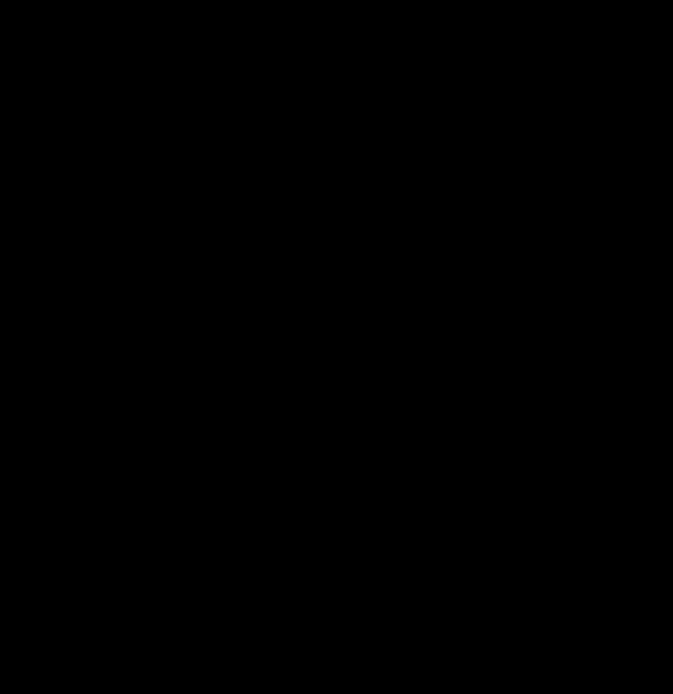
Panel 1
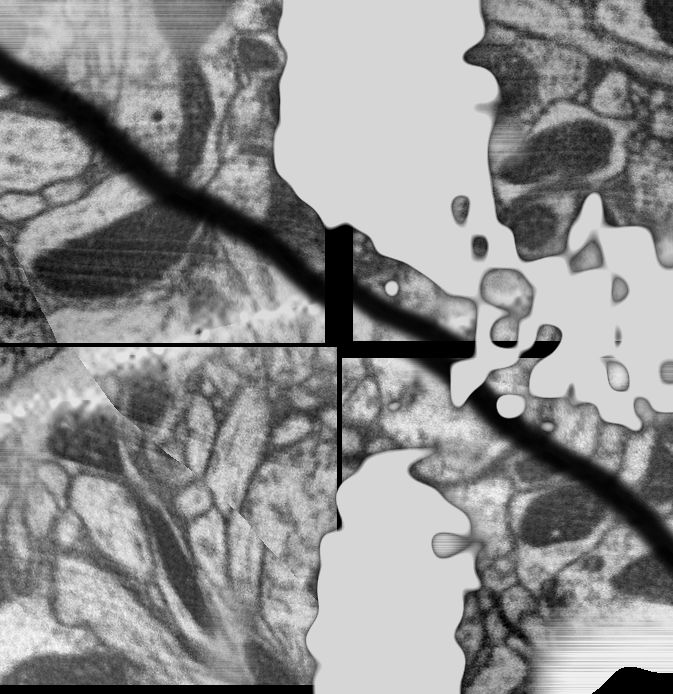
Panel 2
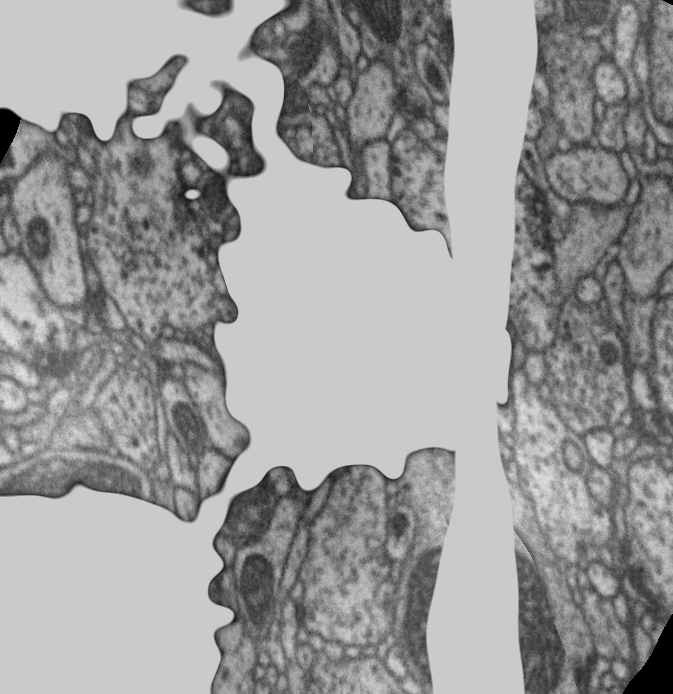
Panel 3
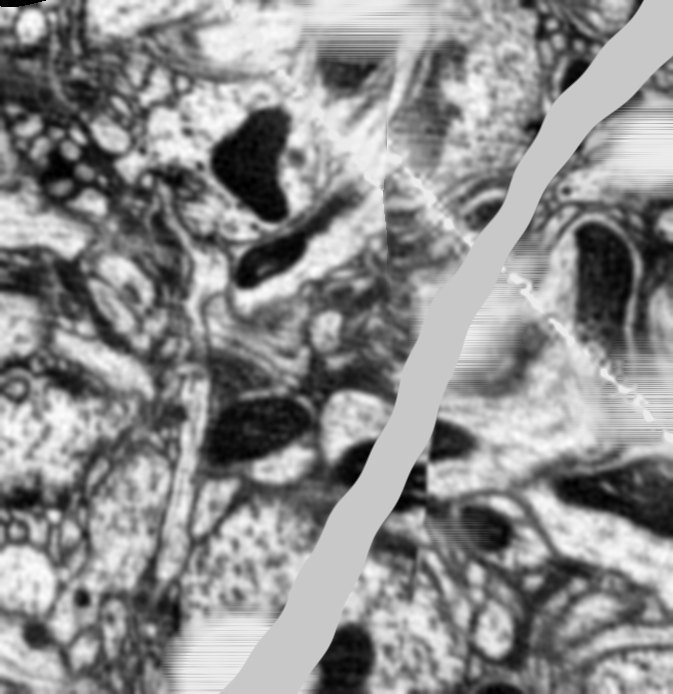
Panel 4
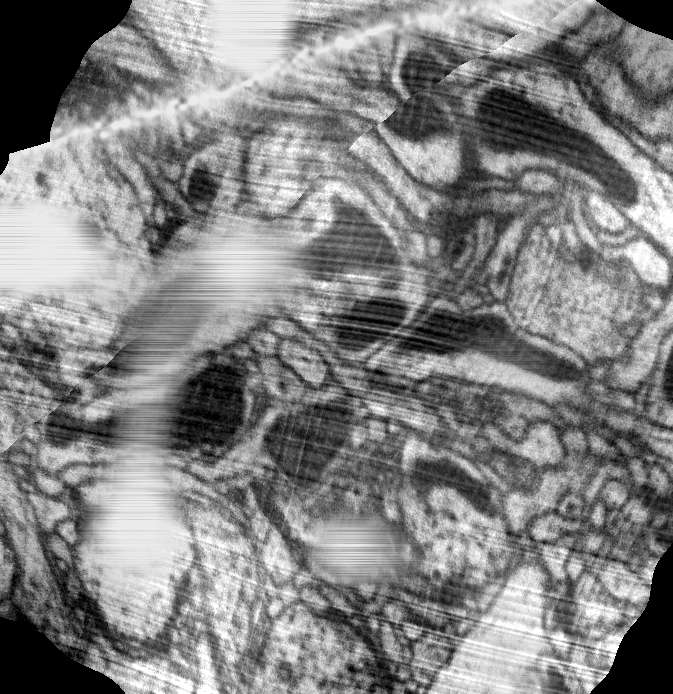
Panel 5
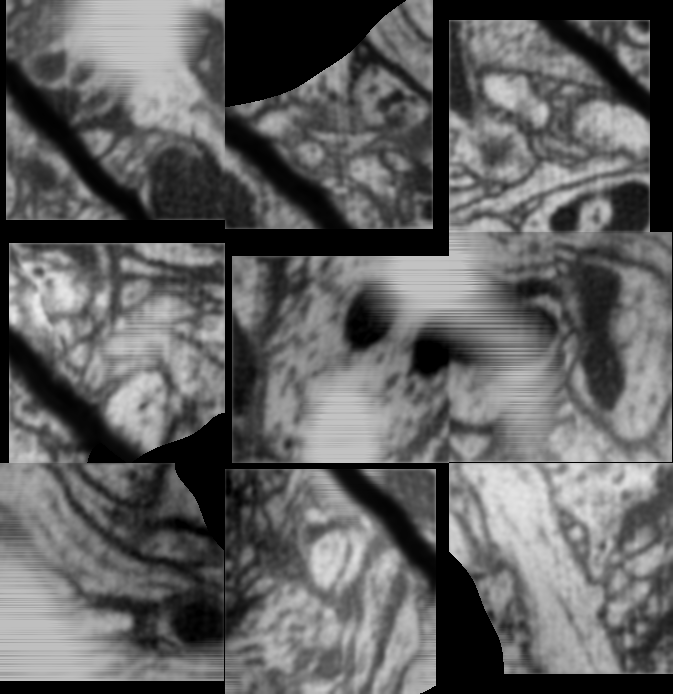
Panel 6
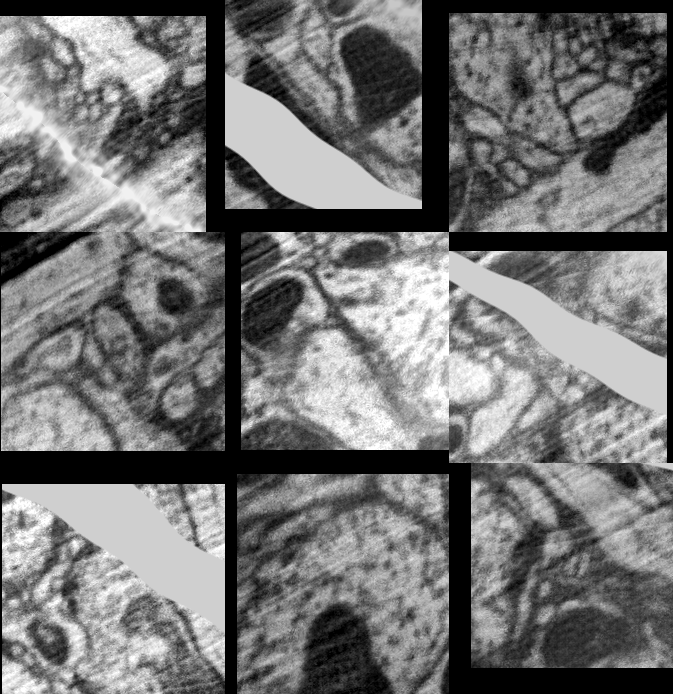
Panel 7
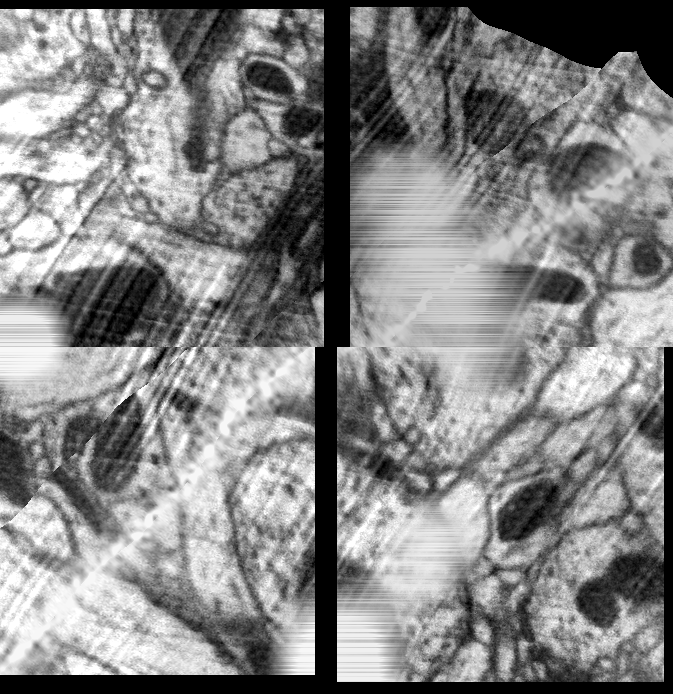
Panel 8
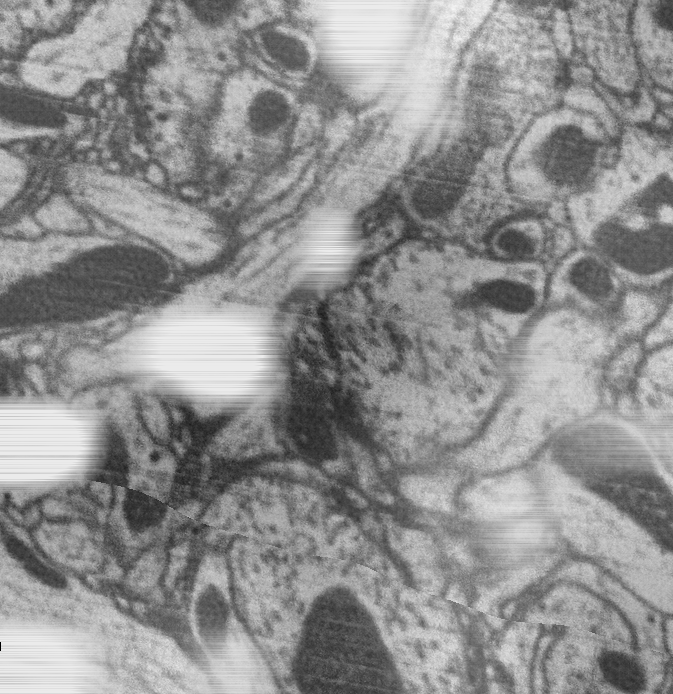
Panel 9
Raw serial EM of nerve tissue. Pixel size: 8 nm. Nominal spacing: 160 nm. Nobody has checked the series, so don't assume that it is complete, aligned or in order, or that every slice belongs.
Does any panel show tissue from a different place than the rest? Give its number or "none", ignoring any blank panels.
3

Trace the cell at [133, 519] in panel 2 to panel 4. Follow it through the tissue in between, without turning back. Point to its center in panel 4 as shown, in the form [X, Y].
[21, 579]

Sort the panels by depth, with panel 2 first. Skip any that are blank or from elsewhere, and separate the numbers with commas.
2, 8, 9, 7, 4, 6, 5

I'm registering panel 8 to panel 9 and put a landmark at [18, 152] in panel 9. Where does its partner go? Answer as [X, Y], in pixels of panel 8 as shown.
[1, 184]

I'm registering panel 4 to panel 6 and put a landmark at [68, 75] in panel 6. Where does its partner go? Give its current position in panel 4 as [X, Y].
[417, 317]

